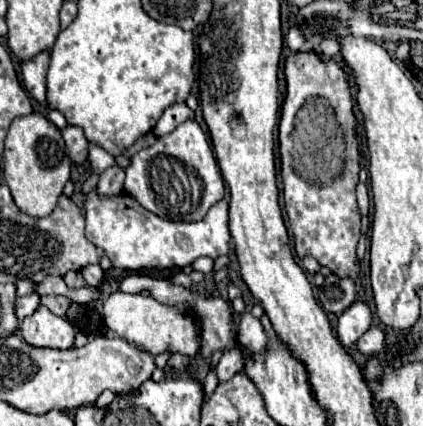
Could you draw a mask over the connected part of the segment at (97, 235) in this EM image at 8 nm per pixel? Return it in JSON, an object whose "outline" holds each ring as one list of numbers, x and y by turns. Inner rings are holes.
{"outline":[[97,189,85,195,85,217,87,217,87,239,101,247,113,267,137,271,137,269,169,269,185,267,195,259,207,255,217,259,230,251,231,234,228,226,229,205,219,201,209,209,205,219,197,223,167,221,147,211,127,193,99,195]]}

